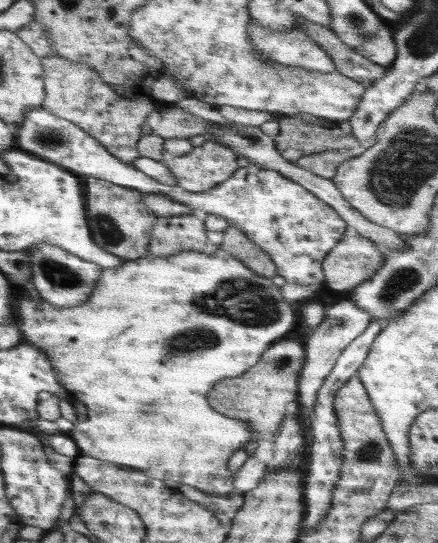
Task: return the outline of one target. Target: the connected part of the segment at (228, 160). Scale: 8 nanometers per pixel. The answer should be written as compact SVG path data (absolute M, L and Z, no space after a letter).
M207 141L178 158L168 158L167 167L177 178L177 185L190 192L204 192L227 181L238 169L237 157L231 149L217 141Z

